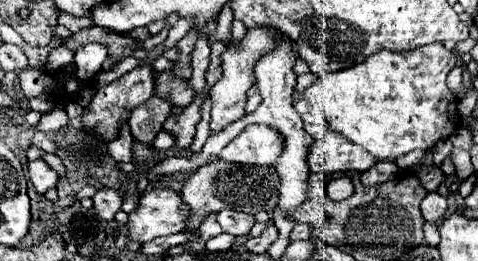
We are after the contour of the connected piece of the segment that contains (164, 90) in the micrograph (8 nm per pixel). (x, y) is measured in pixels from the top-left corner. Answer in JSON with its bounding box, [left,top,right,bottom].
[156,74,194,108]

